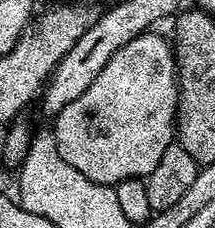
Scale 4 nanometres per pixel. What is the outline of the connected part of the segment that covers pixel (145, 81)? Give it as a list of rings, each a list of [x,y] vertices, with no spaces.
[[[147,30],[142,35],[137,36],[135,40],[129,40],[125,46],[112,56],[109,62],[102,68],[98,77],[92,82],[92,86],[88,86],[80,94],[80,98],[76,98],[68,107],[56,117],[58,124],[52,129],[52,135],[61,151],[62,157],[76,169],[80,174],[84,174],[88,179],[94,181],[95,184],[104,184],[107,186],[117,186],[123,180],[133,180],[135,178],[145,178],[150,175],[152,170],[156,170],[156,162],[160,162],[160,154],[164,154],[164,150],[168,150],[168,146],[172,143],[176,136],[176,113],[180,107],[176,85],[176,61],[172,51],[172,44],[169,39],[166,40],[162,36],[157,36],[157,31]]]

